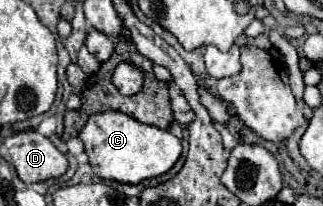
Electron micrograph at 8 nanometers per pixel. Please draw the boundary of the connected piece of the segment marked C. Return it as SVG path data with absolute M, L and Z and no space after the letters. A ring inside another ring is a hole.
M115 110L93 114L79 132L79 138L85 144L93 172L103 180L117 180L123 184L139 184L141 180L161 176L181 156L181 140L171 134L171 130L141 124L135 118Z

